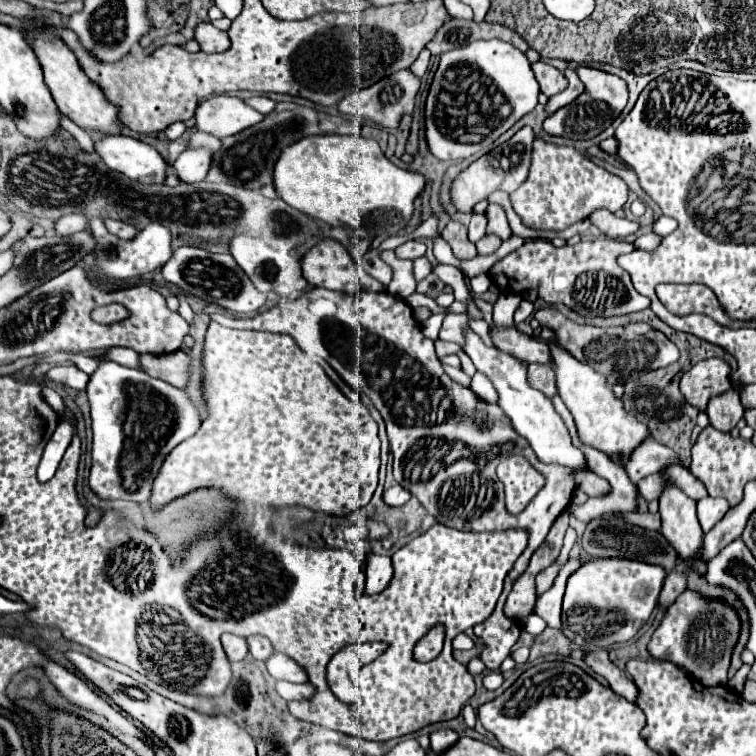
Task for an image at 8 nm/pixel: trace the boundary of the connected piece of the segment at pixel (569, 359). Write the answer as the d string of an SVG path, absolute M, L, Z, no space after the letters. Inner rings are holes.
M550 340L550 354L552 354L552 364L554 364L558 394L576 420L580 440L588 446L594 446L606 452L608 456L622 454L624 464L626 464L632 450L650 436L648 428L624 410L622 400L614 396L612 388L606 382L606 376L574 360L574 356L570 356L570 352L566 352L556 340Z

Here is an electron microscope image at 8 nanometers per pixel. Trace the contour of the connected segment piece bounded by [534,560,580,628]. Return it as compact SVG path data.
M568 560L566 566L560 570L554 586L548 592L542 592L536 598L534 614L546 620L550 628L560 628L560 614L562 614L562 596L566 590L566 580L580 568L580 560Z

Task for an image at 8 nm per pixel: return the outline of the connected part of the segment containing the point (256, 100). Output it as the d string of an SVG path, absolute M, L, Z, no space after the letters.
M254 96L254 98L246 98L244 100L246 104L250 104L250 106L254 106L260 114L268 114L270 110L274 110L274 100L270 100L270 98L266 98L266 96Z

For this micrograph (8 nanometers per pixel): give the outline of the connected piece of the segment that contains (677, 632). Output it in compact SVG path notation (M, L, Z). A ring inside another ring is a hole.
M686 590L674 602L674 606L666 610L660 626L654 630L648 642L648 652L652 658L676 664L690 676L698 678L702 686L726 686L732 650L738 642L740 626L740 616L730 604L724 604L722 600L714 602L714 598Z

